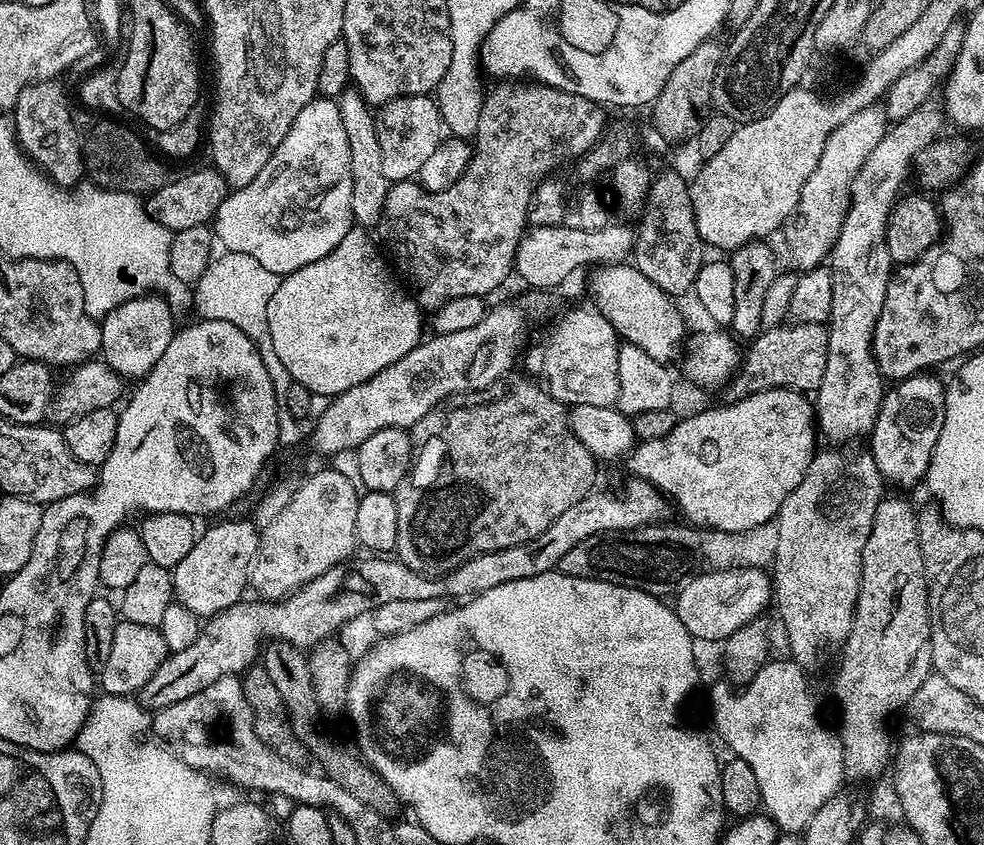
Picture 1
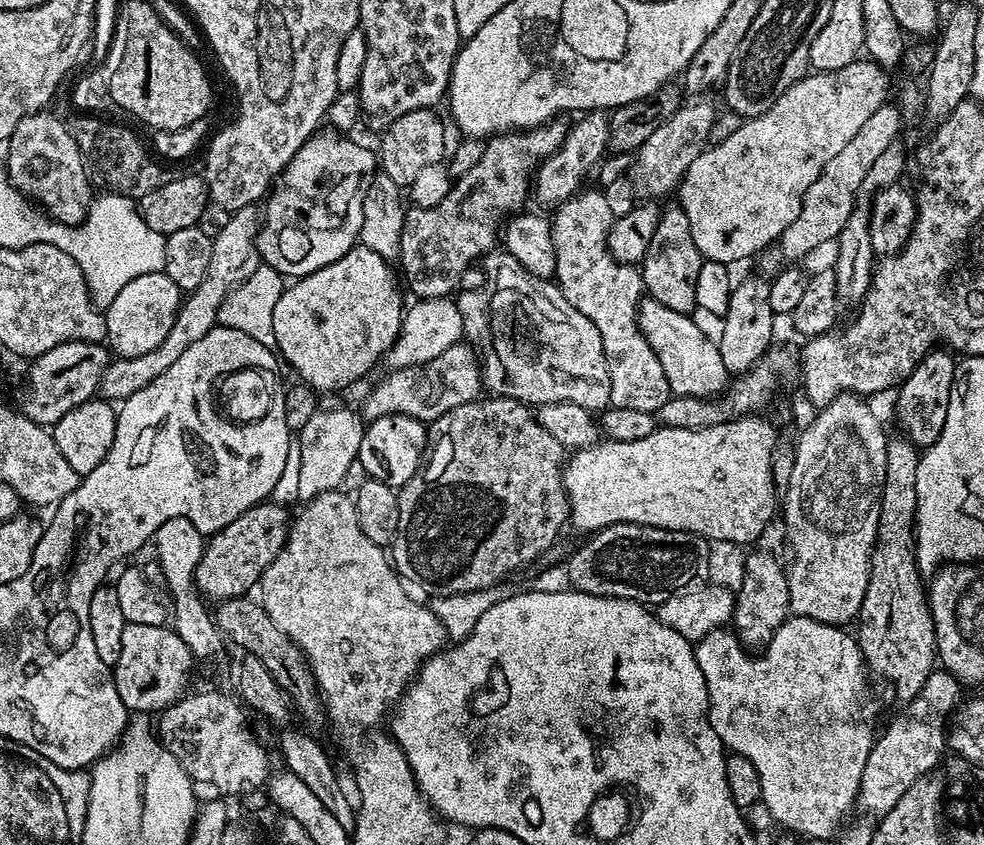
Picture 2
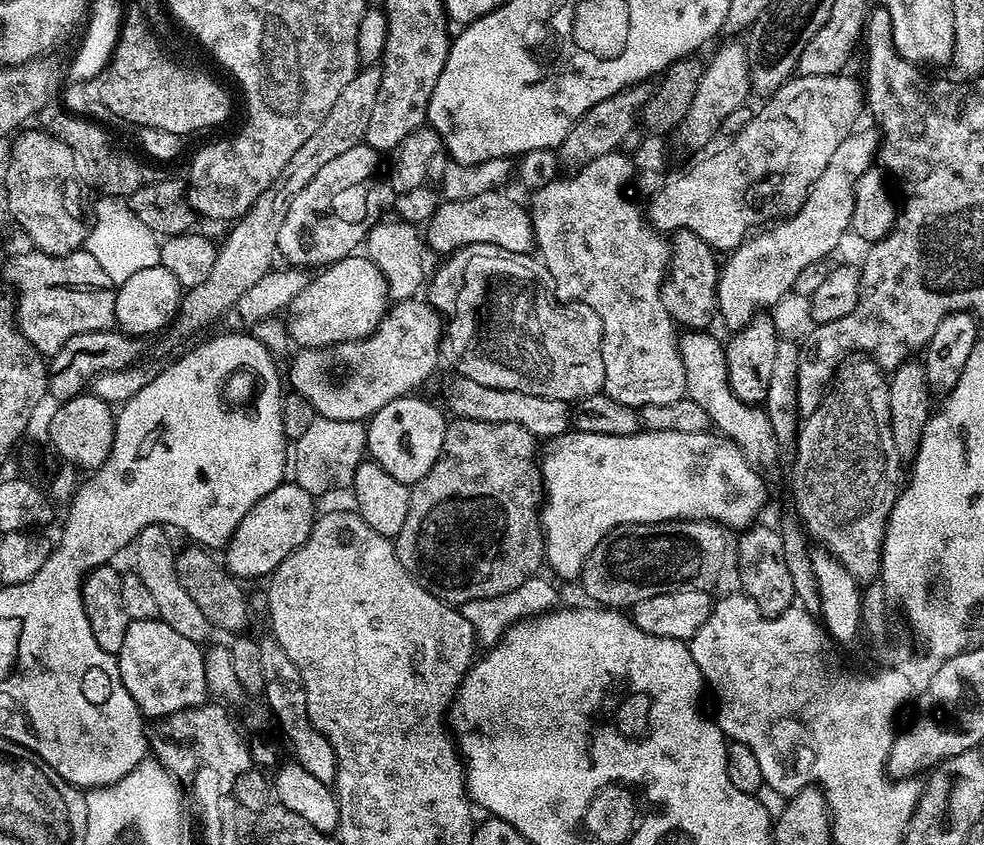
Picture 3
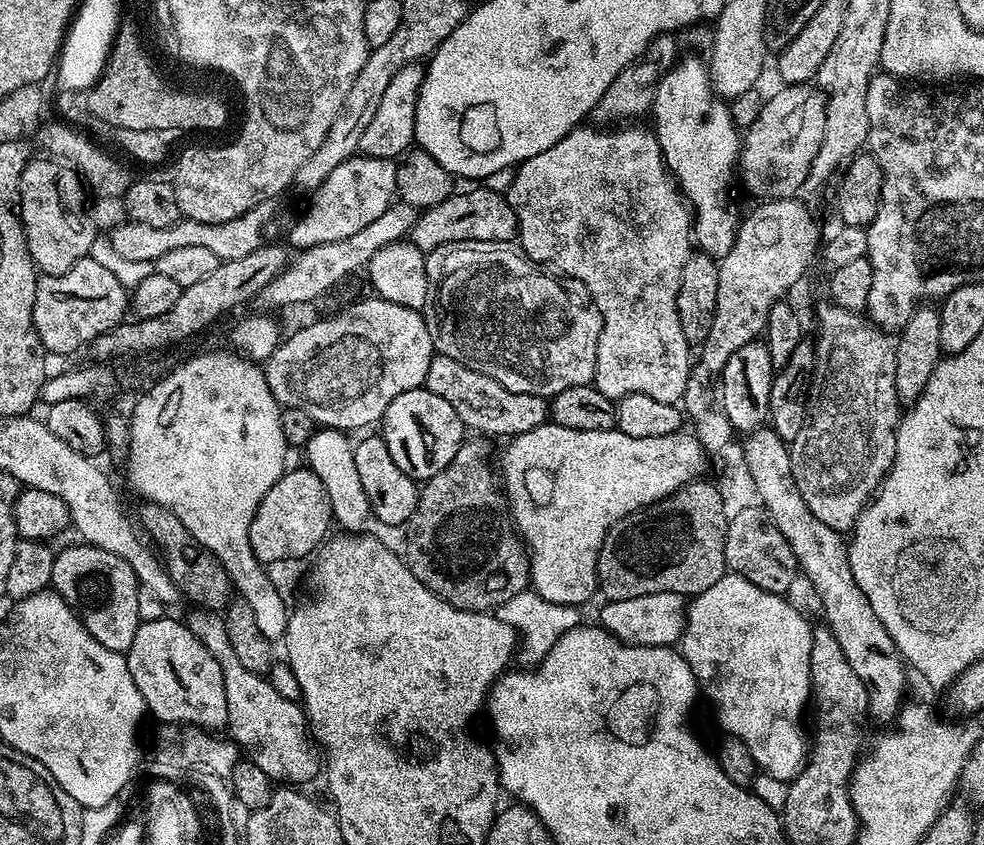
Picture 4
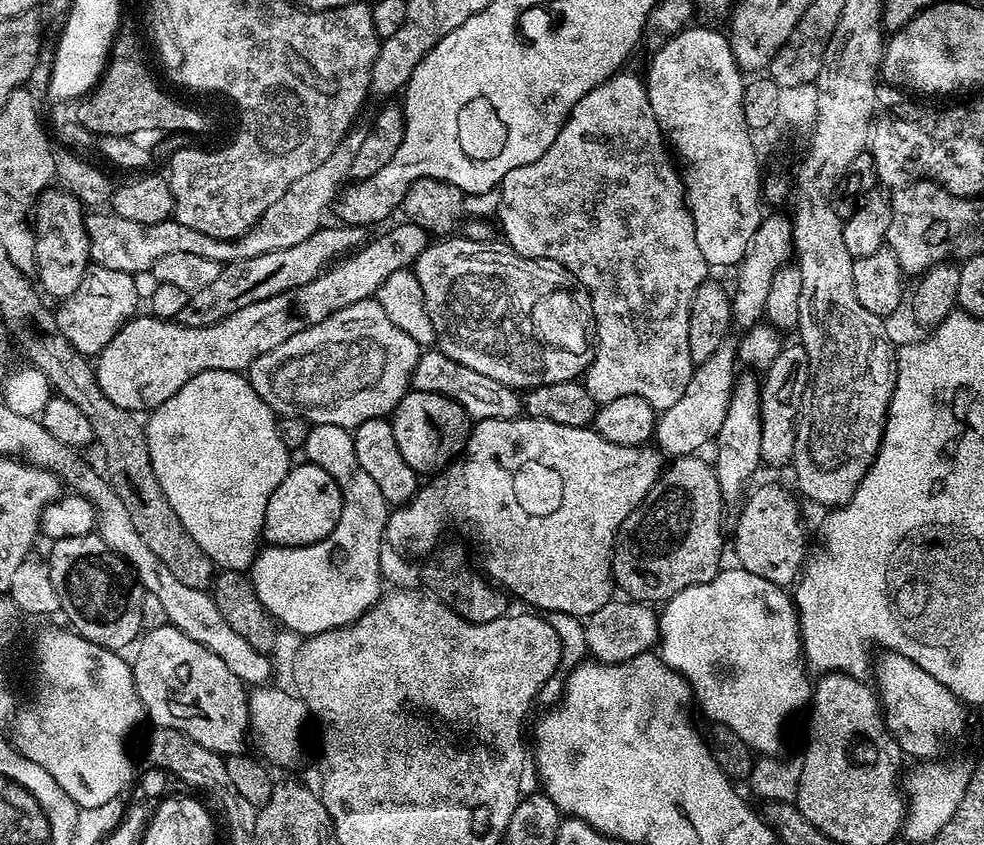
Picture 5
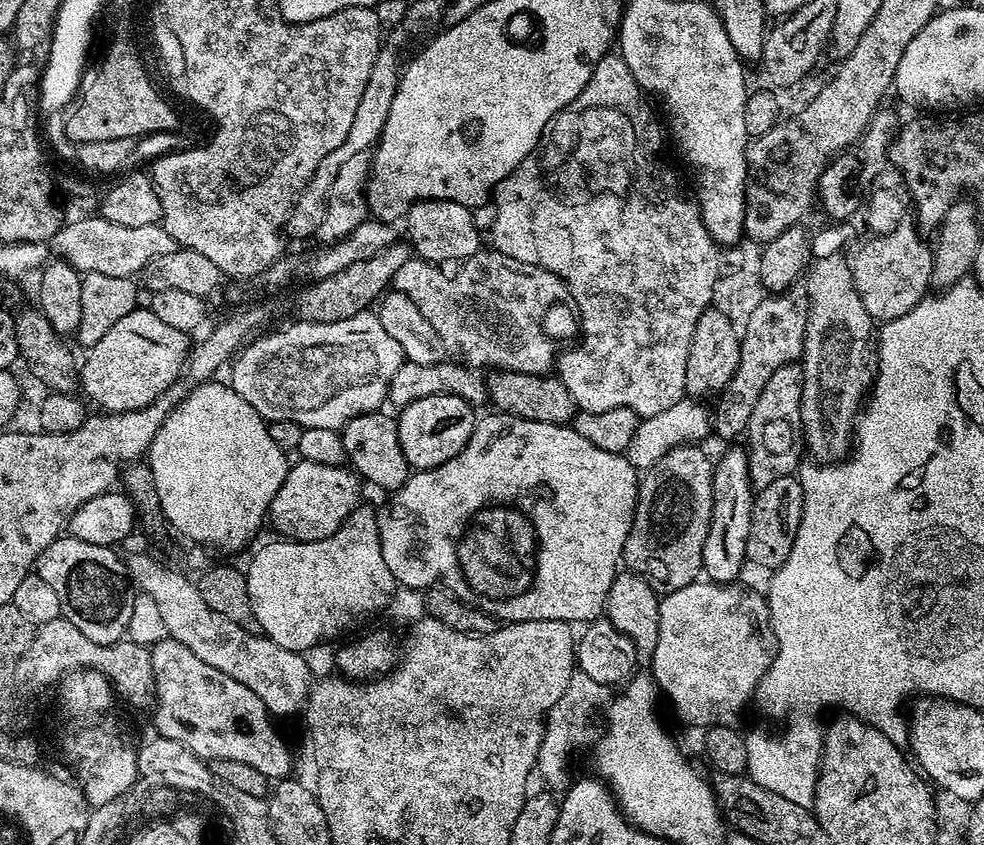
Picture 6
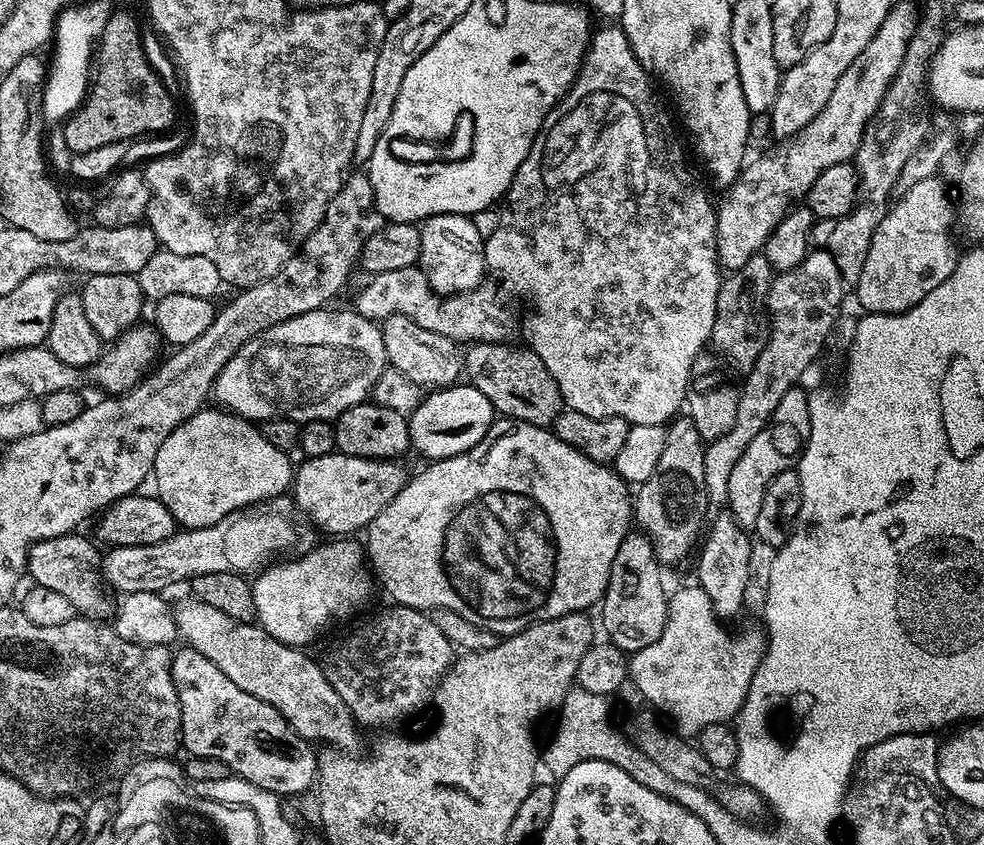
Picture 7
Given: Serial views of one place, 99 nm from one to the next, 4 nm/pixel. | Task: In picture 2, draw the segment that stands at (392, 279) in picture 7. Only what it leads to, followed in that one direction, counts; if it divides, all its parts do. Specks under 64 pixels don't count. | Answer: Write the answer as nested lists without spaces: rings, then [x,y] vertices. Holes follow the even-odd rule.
[[[493,250],[484,257],[482,276],[486,283],[481,292],[468,290],[472,292],[465,294],[459,306],[460,313],[471,321],[471,331],[480,332],[483,387],[491,395],[509,396],[529,406],[574,402],[589,410],[609,407],[610,370],[606,350],[602,350],[602,334],[582,310],[574,310],[566,302],[560,285],[530,274],[518,258],[503,250]]]

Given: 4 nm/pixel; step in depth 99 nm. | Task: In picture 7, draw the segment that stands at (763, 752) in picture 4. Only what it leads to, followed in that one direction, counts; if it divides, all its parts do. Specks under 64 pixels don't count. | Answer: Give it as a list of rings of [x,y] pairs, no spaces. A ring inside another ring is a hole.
[[[699,586],[680,588],[676,593],[671,593],[662,636],[645,649],[631,653],[628,660],[630,684],[653,704],[651,707],[657,713],[665,712],[672,719],[671,727],[677,736],[696,738],[706,726],[729,723],[748,697],[748,687],[754,678],[754,670],[764,657],[766,636],[759,627],[732,633],[727,632],[719,623],[723,624],[710,606],[710,598],[706,598]]]

